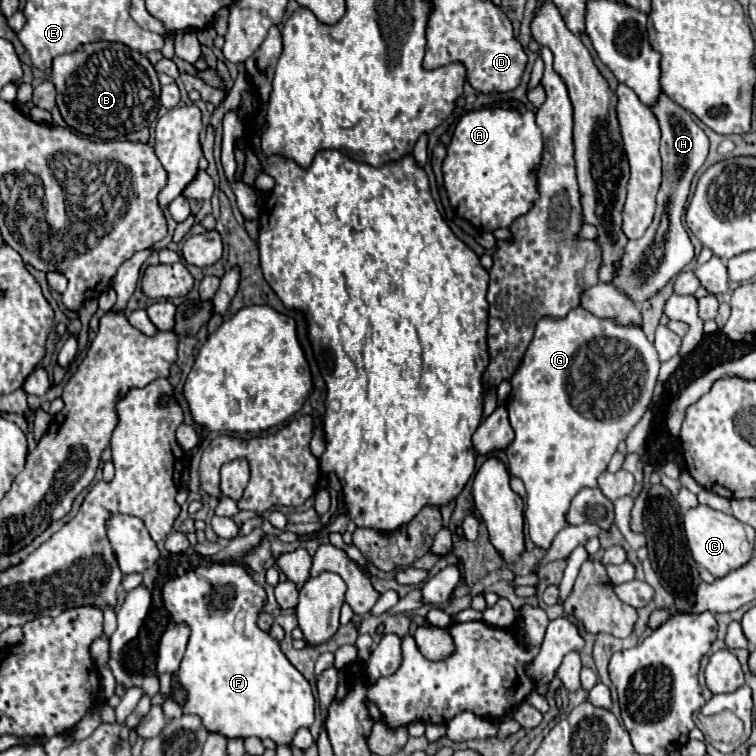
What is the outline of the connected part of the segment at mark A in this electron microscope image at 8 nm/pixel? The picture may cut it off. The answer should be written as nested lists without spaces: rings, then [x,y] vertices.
[[[481,108],[467,112],[457,122],[451,144],[447,146],[447,156],[443,160],[445,190],[457,216],[469,220],[481,232],[509,228],[517,218],[525,216],[539,198],[535,172],[541,166],[543,150],[545,150],[543,134],[531,110],[519,112],[517,108]]]

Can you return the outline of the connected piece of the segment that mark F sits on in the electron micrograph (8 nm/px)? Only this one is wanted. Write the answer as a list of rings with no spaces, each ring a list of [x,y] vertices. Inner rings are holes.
[[[229,562],[229,564],[211,564],[211,566],[197,566],[195,570],[189,570],[185,572],[183,576],[171,576],[169,580],[165,580],[165,584],[161,586],[161,596],[163,596],[163,606],[165,610],[169,612],[171,620],[175,624],[185,624],[189,626],[191,630],[191,636],[189,636],[189,644],[187,644],[187,652],[185,652],[185,658],[183,658],[183,664],[179,668],[179,682],[181,686],[187,690],[187,700],[183,704],[183,714],[197,714],[201,720],[203,720],[203,726],[209,730],[209,732],[219,732],[227,738],[249,738],[249,736],[257,736],[257,738],[271,738],[275,744],[291,744],[295,732],[305,726],[309,728],[315,720],[315,698],[313,698],[313,692],[311,692],[311,686],[309,682],[303,678],[303,674],[287,660],[287,656],[283,654],[283,650],[279,648],[279,642],[273,640],[267,632],[259,630],[257,626],[257,616],[259,612],[263,610],[265,606],[265,590],[263,586],[259,586],[251,574],[247,572],[247,568],[243,564],[237,564],[237,562]],[[215,602],[221,602],[225,604],[223,608],[227,610],[215,610]]]

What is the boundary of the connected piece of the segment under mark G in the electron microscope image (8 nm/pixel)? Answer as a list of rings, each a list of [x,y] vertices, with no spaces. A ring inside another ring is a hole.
[[[573,308],[563,318],[543,316],[537,322],[523,364],[511,378],[513,390],[507,398],[509,420],[515,430],[515,438],[507,448],[509,472],[525,484],[525,520],[529,526],[529,538],[535,546],[549,550],[557,532],[569,526],[567,510],[573,496],[581,488],[597,486],[597,478],[607,470],[619,442],[627,438],[651,404],[657,374],[659,358],[641,326],[619,326],[615,320],[597,318],[585,308]],[[597,372],[605,376],[605,384],[597,382]]]

